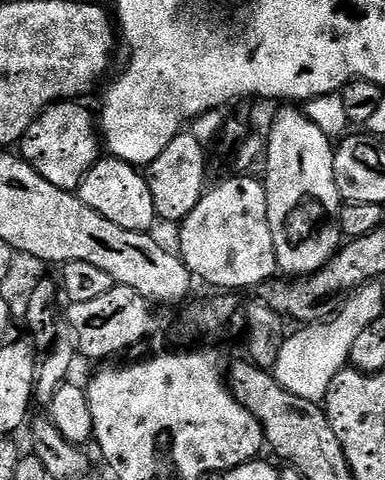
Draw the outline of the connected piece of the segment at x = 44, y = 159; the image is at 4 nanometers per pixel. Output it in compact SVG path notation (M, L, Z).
M62 101L51 104L29 126L19 144L21 158L26 159L37 170L39 177L43 177L43 181L51 181L51 185L55 185L64 191L76 192L83 181L83 177L92 169L93 164L97 162L103 151L103 143L99 138L99 123L94 112L92 115L87 108L80 107L79 104L80 102L77 101Z

